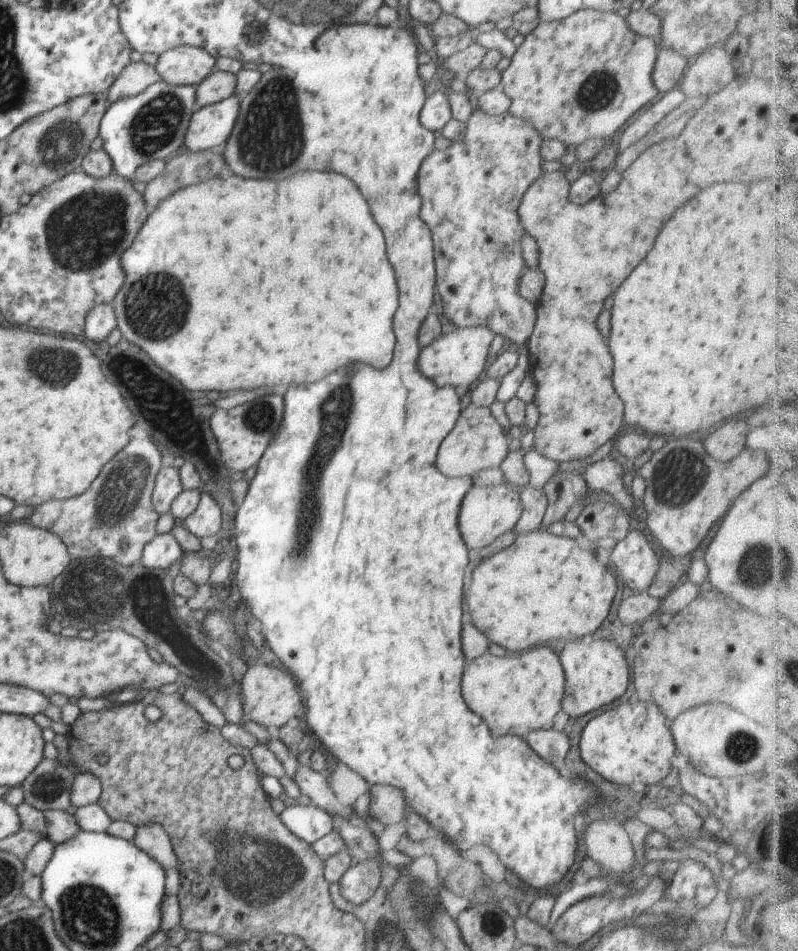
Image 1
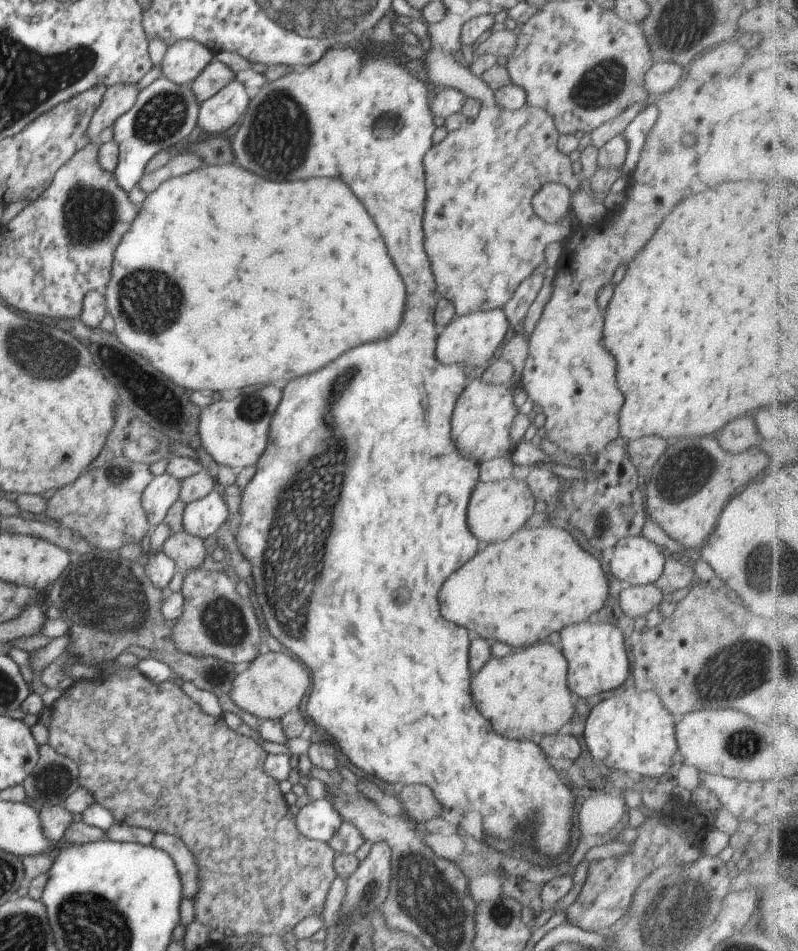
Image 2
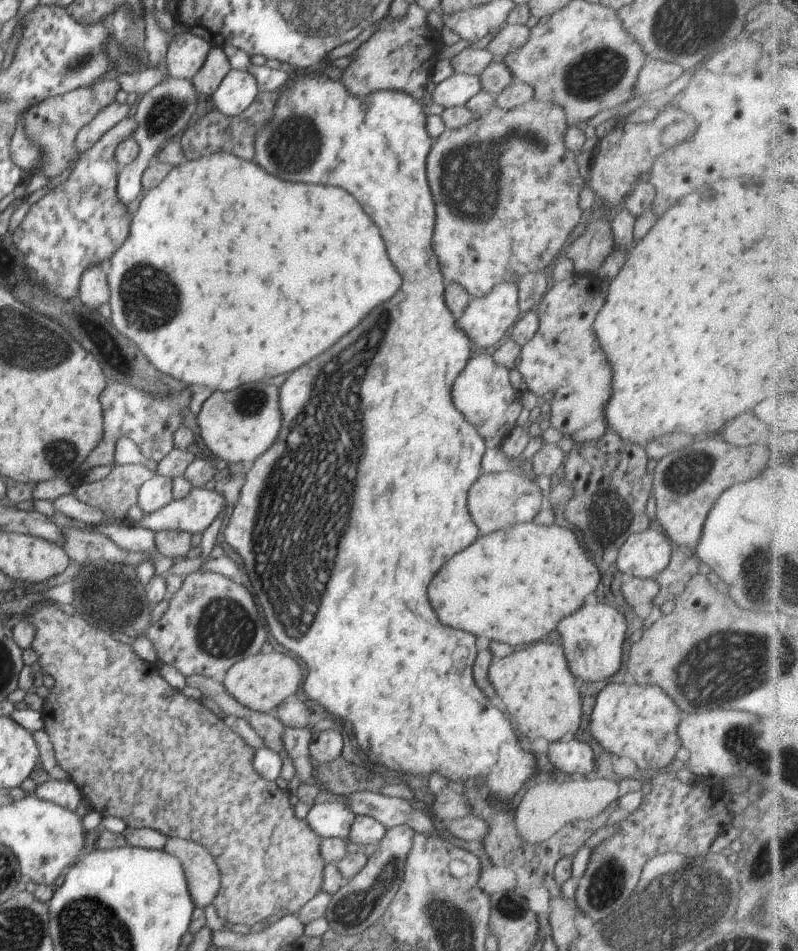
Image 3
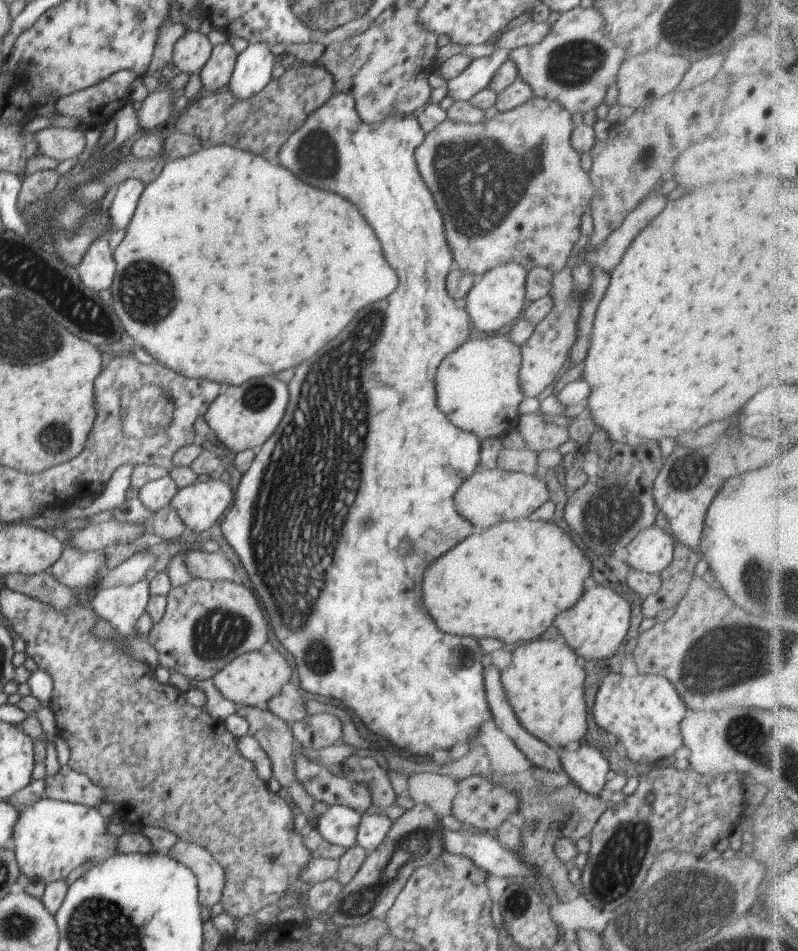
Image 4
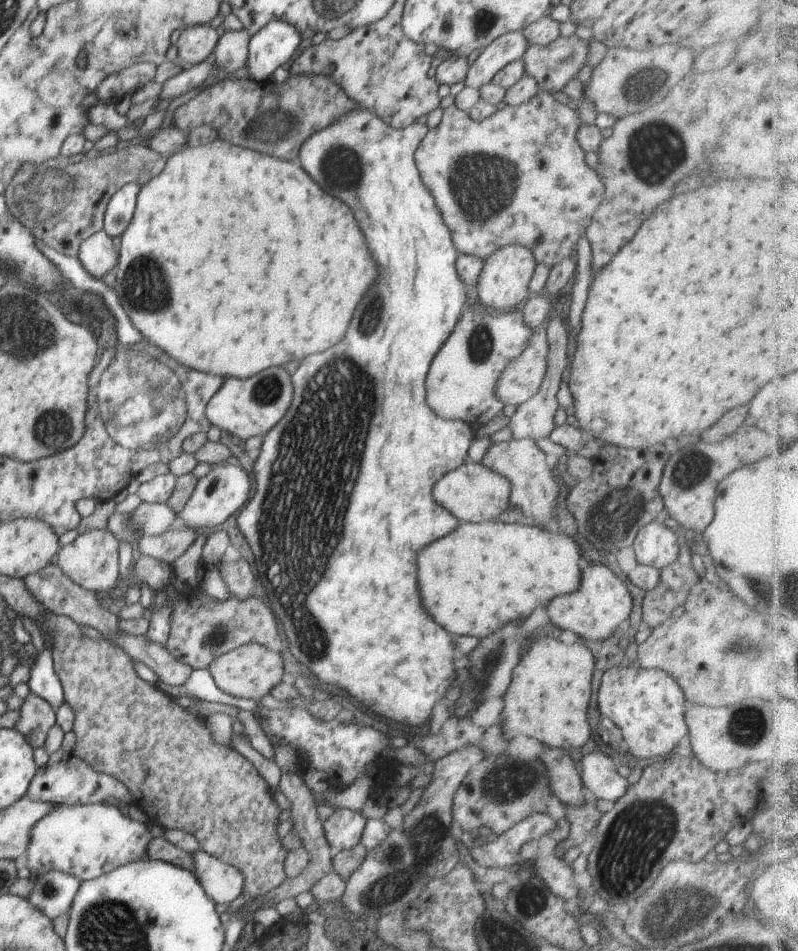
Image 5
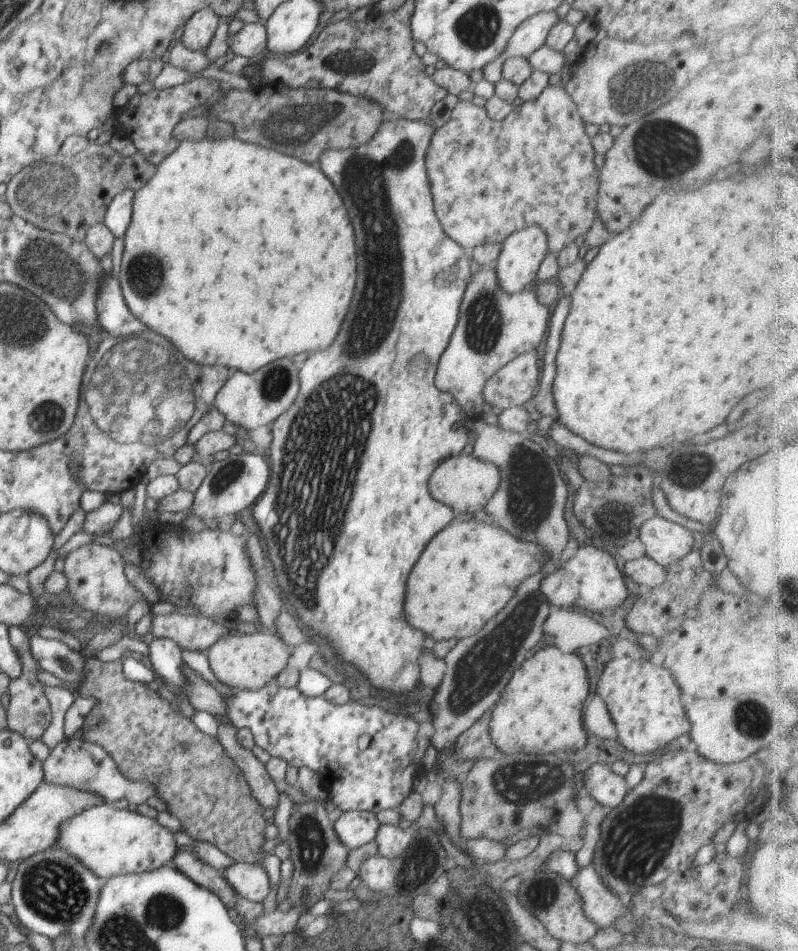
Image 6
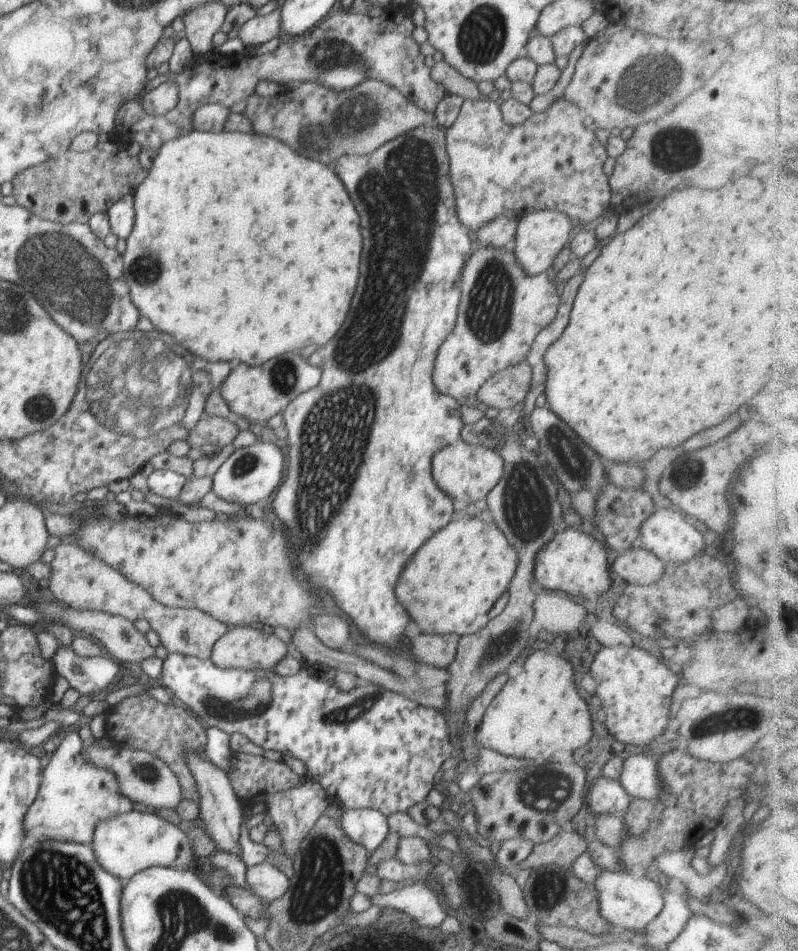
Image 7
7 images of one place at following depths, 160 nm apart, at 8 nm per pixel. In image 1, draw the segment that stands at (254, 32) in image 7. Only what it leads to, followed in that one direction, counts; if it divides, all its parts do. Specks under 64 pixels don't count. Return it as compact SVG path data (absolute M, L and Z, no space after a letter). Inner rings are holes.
M214 70L198 85L195 94L195 110L207 107L235 94L237 75L229 72Z

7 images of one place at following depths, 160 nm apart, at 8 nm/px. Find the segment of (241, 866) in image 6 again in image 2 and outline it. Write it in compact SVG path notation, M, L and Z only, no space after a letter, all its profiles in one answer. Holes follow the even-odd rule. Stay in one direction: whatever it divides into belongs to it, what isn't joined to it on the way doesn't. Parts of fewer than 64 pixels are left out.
M155 833L151 845L170 855L181 878L183 898L194 900L199 889L199 868L197 859L194 858L184 841L168 833Z

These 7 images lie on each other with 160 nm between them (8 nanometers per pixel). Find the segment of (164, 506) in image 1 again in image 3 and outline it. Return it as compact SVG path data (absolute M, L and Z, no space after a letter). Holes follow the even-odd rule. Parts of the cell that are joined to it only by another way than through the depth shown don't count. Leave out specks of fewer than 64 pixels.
M156 473L142 484L137 496L137 505L146 512L156 512L175 498L173 479Z

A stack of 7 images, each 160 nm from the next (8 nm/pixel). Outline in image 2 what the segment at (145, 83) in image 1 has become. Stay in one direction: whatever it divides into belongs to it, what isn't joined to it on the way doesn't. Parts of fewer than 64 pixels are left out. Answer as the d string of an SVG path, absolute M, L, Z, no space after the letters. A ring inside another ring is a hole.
M138 83L115 84L107 87L100 106L87 126L90 140L97 140L102 130L110 128L118 117L128 112L134 106L140 91Z

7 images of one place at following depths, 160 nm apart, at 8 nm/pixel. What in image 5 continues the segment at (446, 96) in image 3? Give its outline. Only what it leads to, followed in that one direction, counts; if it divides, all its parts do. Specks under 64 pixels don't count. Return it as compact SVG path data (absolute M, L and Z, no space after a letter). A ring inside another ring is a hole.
M521 31L503 34L493 40L476 60L469 66L465 86L468 88L482 88L491 82L494 75L508 63L522 58L529 44Z

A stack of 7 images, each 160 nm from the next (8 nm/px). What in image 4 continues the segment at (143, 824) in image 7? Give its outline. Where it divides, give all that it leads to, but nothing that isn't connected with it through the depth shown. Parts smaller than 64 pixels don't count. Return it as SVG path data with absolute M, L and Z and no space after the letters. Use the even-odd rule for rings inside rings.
M48 798L26 805L18 812L10 845L15 852L19 871L30 881L40 880L47 885L66 879L81 864L91 862L92 867L104 863L110 855L118 853L115 850L118 837L106 834L108 822L97 807Z

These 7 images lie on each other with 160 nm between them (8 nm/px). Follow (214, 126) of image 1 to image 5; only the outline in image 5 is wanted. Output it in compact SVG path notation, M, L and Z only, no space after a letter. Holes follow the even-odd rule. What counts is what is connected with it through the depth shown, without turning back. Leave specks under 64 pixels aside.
M281 20L270 21L249 38L248 81L262 83L270 79L279 66L294 56L300 44L300 32L296 27Z

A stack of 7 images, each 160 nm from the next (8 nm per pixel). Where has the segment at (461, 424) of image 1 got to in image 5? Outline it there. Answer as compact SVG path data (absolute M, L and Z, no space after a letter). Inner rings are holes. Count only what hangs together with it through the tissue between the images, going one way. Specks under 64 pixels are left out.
M478 302L464 308L458 326L448 338L450 342L446 340L432 360L426 378L426 402L436 416L464 420L478 429L502 414L505 404L495 395L500 375L511 360L524 352L533 335L531 328L523 323L521 308L518 306L516 312L508 314L495 314Z

